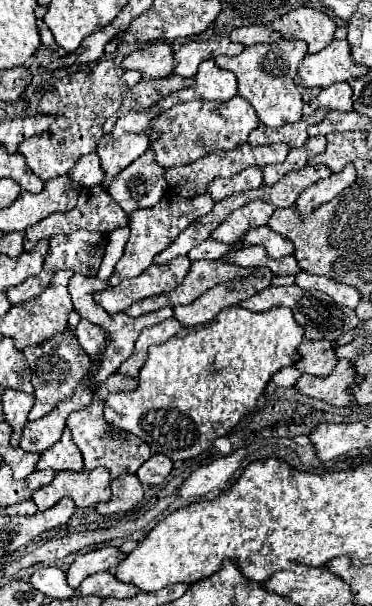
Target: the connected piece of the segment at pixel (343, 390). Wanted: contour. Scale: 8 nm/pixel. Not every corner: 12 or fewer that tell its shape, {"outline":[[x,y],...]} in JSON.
{"outline":[[335,370],[327,378],[303,374],[295,386],[307,396],[347,406],[351,370]]}

